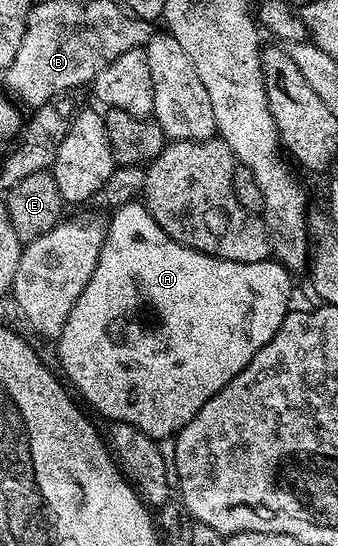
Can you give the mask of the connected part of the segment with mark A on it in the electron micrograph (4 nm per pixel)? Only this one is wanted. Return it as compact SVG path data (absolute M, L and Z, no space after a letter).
M142 201L127 202L124 206L114 207L111 223L108 221L103 236L103 247L99 252L99 259L93 268L93 274L85 284L83 291L73 304L67 319L60 331L57 345L59 345L59 362L67 373L66 381L79 389L79 394L99 414L111 418L112 423L124 422L135 426L156 440L170 439L179 433L186 422L223 386L232 378L248 360L267 343L281 320L289 312L287 293L291 290L291 282L287 267L280 266L274 260L252 262L250 260L236 260L234 258L214 258L212 254L203 254L199 250L190 250L182 246L177 240L170 238L153 220L153 216L143 205Z

